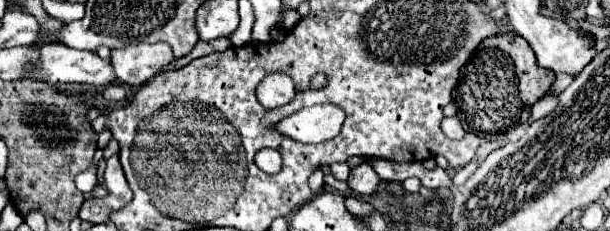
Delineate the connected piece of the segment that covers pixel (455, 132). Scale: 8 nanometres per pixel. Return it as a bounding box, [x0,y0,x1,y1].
[441,118,465,140]

